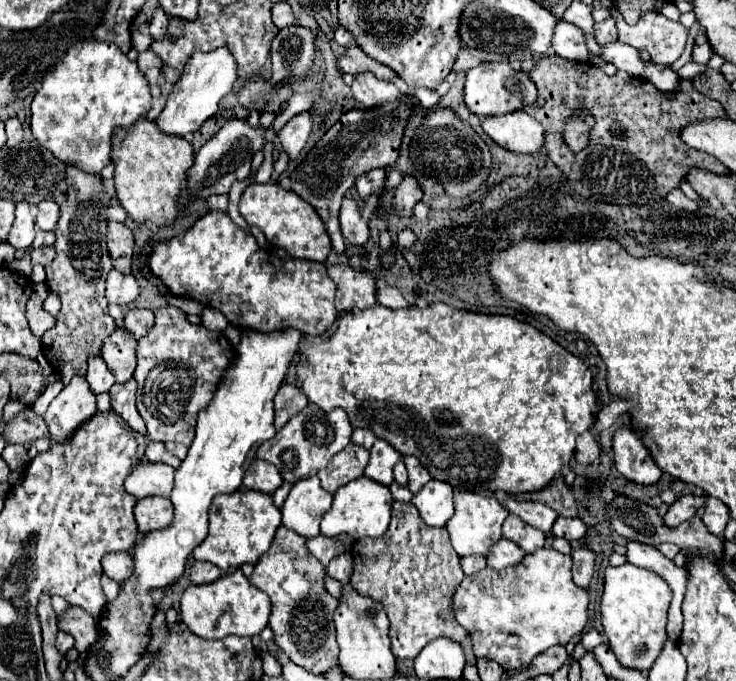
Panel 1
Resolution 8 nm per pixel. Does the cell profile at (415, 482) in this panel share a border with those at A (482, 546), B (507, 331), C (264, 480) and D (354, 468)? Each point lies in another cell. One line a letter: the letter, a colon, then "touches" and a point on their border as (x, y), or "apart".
A: apart
B: touches (421, 463)
C: apart
D: apart

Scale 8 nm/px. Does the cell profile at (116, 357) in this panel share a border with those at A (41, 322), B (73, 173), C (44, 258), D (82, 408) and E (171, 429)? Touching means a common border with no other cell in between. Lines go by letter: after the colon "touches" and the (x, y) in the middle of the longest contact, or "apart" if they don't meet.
A: apart
B: touches (105, 338)
C: apart
D: apart
E: touches (136, 358)

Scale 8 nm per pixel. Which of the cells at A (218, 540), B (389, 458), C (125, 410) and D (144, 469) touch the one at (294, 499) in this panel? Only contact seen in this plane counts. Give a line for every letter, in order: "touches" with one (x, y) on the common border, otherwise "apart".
A: touches (281, 516)
B: apart
C: apart
D: apart

